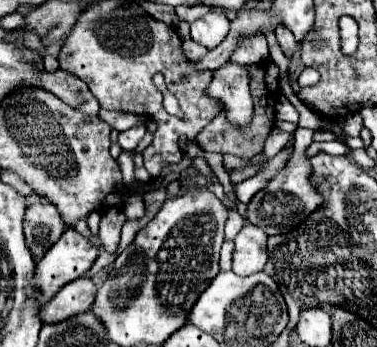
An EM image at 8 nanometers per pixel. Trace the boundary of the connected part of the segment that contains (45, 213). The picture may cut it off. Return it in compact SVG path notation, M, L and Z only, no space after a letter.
M38 202L26 208L24 234L34 260L40 260L46 254L46 250L62 236L64 228L66 224L54 204Z

